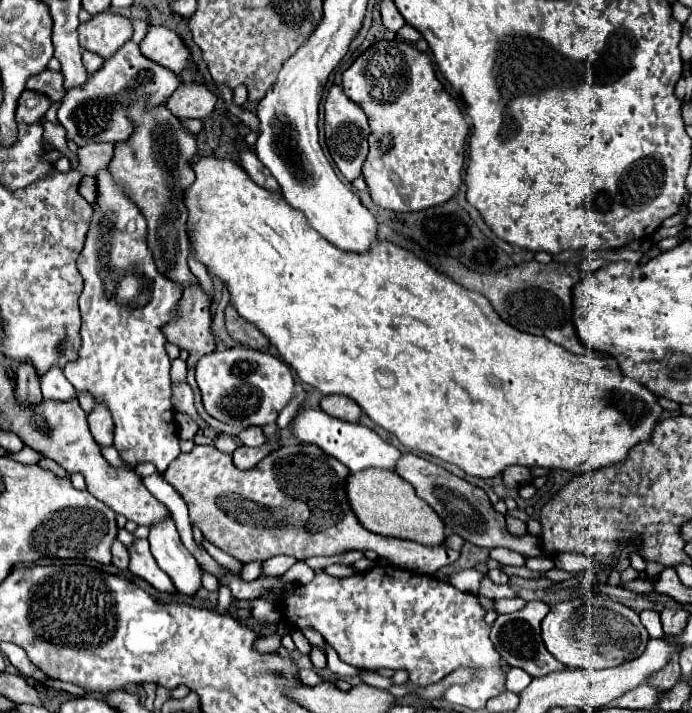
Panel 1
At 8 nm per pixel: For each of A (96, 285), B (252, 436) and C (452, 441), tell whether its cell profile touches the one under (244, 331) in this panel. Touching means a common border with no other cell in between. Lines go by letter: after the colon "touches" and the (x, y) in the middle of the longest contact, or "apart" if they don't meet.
A: apart
B: apart
C: touches (252, 323)

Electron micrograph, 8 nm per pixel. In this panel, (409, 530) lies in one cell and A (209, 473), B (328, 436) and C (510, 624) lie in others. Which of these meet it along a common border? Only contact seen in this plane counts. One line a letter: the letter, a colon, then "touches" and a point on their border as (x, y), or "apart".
A: touches (376, 532)
B: touches (374, 467)
C: apart

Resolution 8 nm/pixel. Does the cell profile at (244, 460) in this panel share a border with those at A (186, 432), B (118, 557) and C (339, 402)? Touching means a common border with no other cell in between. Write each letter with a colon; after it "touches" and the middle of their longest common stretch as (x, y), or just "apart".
A: apart
B: apart
C: apart

